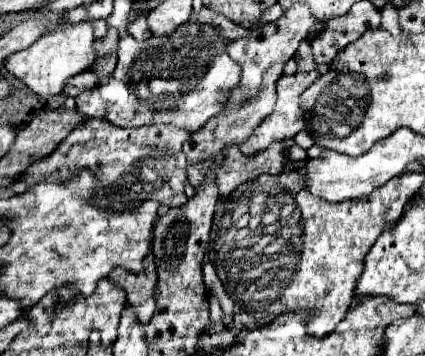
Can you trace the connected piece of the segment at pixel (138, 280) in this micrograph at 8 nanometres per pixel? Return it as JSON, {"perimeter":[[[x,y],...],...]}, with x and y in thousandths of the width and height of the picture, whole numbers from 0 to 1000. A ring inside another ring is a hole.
{"perimeter":[[[266,758],[256,770],[266,792],[275,792],[294,826],[299,848],[318,865],[327,904],[351,904],[365,876],[365,809],[369,809],[369,764],[351,770],[304,770],[304,758]]]}

